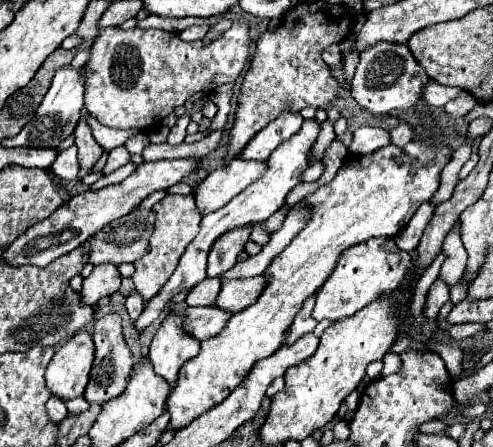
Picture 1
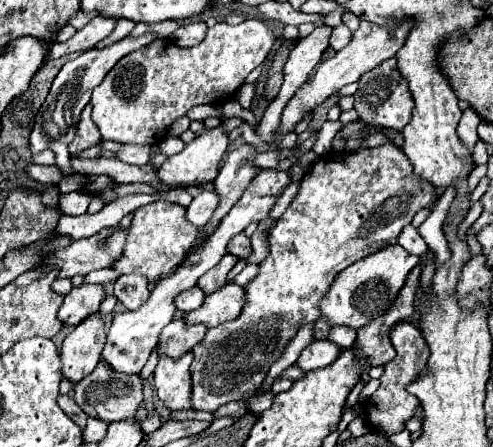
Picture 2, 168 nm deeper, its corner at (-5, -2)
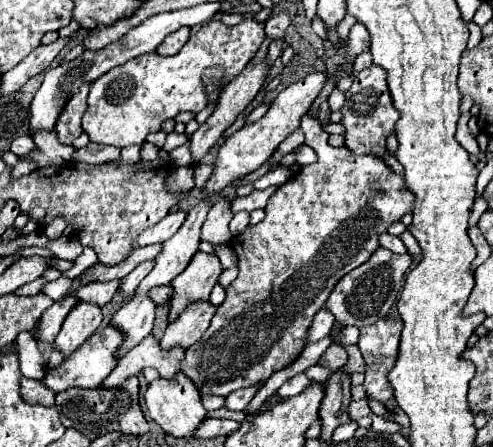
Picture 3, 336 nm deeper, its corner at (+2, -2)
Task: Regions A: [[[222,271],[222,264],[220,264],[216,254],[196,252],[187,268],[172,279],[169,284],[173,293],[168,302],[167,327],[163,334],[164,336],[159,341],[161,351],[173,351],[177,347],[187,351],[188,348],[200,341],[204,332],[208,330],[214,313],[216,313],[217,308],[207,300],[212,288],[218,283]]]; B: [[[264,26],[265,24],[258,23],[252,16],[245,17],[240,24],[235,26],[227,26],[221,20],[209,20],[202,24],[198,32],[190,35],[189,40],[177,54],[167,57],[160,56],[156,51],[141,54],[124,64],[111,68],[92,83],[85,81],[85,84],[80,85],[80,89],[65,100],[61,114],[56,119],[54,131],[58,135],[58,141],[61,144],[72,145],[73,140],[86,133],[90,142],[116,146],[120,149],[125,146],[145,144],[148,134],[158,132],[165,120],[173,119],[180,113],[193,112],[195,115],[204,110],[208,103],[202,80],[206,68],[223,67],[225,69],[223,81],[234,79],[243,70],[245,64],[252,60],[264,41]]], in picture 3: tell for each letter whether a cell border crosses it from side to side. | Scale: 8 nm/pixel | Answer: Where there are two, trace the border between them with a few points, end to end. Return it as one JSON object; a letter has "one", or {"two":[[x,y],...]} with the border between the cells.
{"A":{"two":[[206,301],[199,300],[192,303],[167,325]]},"B":{"two":[[91,83],[86,97],[86,106],[80,121],[83,132]]}}

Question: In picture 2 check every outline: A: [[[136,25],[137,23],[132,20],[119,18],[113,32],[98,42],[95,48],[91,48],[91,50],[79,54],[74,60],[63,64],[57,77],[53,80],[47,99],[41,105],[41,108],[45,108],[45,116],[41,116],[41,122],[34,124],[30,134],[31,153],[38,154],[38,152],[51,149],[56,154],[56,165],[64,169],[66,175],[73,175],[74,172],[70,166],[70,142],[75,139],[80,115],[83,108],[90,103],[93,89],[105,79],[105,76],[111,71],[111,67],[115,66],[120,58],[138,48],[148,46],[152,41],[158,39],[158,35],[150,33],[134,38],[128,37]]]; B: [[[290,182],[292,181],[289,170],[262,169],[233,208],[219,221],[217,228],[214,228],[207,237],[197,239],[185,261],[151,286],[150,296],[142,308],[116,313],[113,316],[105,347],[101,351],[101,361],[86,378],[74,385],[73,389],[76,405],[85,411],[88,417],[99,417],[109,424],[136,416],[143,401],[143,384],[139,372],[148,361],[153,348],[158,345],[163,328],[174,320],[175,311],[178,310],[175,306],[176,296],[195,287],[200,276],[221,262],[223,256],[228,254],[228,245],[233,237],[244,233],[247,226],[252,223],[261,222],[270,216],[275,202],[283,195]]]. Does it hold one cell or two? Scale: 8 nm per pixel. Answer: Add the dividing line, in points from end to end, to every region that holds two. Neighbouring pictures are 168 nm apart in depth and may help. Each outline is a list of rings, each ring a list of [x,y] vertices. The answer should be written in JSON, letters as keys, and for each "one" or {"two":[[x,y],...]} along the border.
{"A":{"two":[[127,37],[123,37],[111,45],[95,48]]},"B":{"two":[[101,360],[117,371],[138,374]]}}

